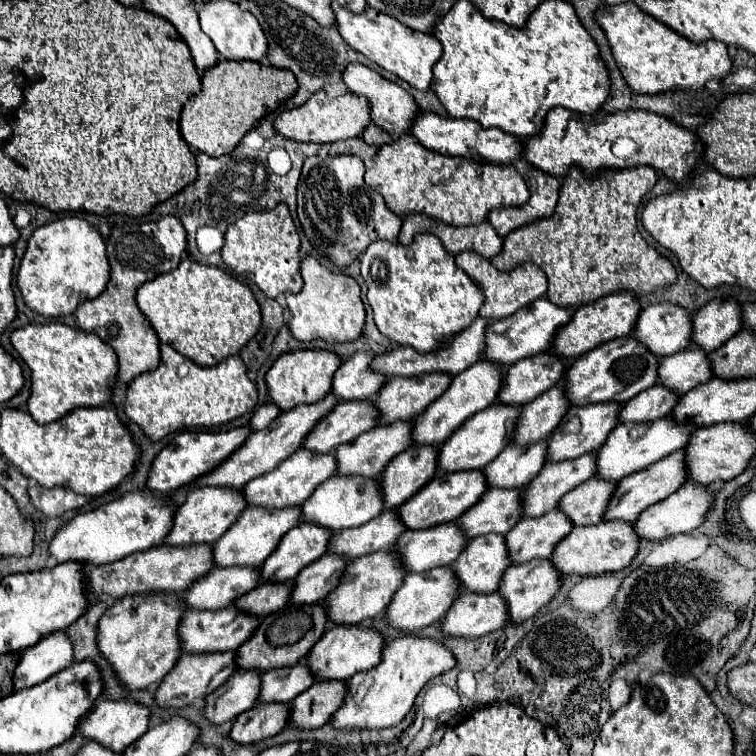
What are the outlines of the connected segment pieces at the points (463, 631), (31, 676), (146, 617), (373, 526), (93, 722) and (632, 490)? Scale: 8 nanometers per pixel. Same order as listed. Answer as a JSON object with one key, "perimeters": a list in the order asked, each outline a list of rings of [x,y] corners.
{"perimeters":[[[[461,591],[441,619],[441,631],[447,637],[477,639],[501,629],[507,619],[505,603],[497,593],[477,595]]],[[[57,631],[19,655],[13,671],[13,689],[39,685],[73,663],[73,645],[65,631]]],[[[149,593],[119,599],[101,615],[97,623],[97,647],[113,667],[123,689],[147,689],[171,671],[181,653],[177,647],[177,619],[181,619],[183,611],[185,607],[177,595]]],[[[385,509],[377,519],[371,519],[361,527],[331,535],[327,553],[339,555],[345,561],[353,561],[357,557],[389,549],[389,543],[393,543],[393,539],[397,539],[397,535],[403,531],[405,525],[399,525],[397,513],[393,509]]],[[[97,699],[91,707],[91,711],[79,721],[77,731],[81,737],[85,737],[87,741],[95,741],[111,751],[121,753],[127,745],[131,745],[133,741],[137,741],[145,731],[147,731],[147,723],[149,723],[149,709],[145,709],[143,705],[131,703],[131,701],[105,701],[105,699]]],[[[677,451],[673,455],[667,455],[665,459],[659,459],[651,467],[621,479],[617,483],[617,489],[615,489],[609,505],[607,505],[603,521],[627,521],[627,523],[633,523],[641,515],[643,509],[647,509],[649,505],[665,499],[667,495],[677,491],[683,483],[685,483],[685,467],[681,467],[681,451]]]]}

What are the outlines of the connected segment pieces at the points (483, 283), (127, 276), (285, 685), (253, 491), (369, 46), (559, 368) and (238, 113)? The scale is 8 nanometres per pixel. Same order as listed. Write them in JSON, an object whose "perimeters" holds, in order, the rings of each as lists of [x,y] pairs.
{"perimeters":[[[[465,251],[465,253],[457,255],[455,263],[485,293],[485,305],[481,307],[479,317],[489,319],[489,321],[497,321],[497,319],[513,315],[515,311],[519,311],[519,309],[531,305],[533,301],[537,301],[539,297],[543,297],[545,291],[547,291],[545,273],[541,273],[541,269],[537,269],[535,265],[529,265],[529,263],[525,263],[523,267],[513,269],[513,273],[503,273],[503,271],[497,271],[485,257],[481,257],[481,255],[473,253],[473,251]]],[[[165,217],[157,223],[129,223],[123,227],[115,227],[107,239],[107,257],[111,265],[111,279],[105,291],[85,301],[75,311],[75,325],[81,331],[95,333],[113,347],[117,353],[117,381],[129,383],[137,375],[151,371],[159,363],[159,339],[153,331],[151,323],[147,323],[145,315],[135,305],[135,291],[143,283],[155,279],[157,275],[169,273],[181,261],[185,253],[185,229],[175,217]]],[[[305,661],[283,667],[277,671],[267,671],[261,675],[261,691],[259,701],[261,703],[291,703],[299,693],[309,689],[313,685],[313,677],[309,675],[309,669],[305,667]]],[[[295,451],[271,473],[265,473],[243,487],[243,497],[249,507],[271,507],[271,509],[289,509],[299,507],[319,483],[329,479],[335,473],[333,455],[309,455],[309,451]]],[[[333,3],[333,11],[337,17],[337,29],[339,29],[341,37],[355,51],[363,53],[367,59],[371,59],[375,65],[387,69],[389,73],[395,73],[397,77],[407,81],[411,87],[415,87],[419,91],[429,91],[431,77],[433,77],[433,73],[431,73],[433,65],[441,59],[441,53],[443,53],[441,43],[433,35],[413,31],[413,29],[405,27],[403,23],[399,23],[397,19],[393,19],[389,15],[381,15],[379,11],[373,11],[373,9],[367,9],[365,13],[357,15],[357,13],[351,13],[349,9],[341,7],[339,3]]],[[[549,353],[521,359],[507,369],[501,381],[497,403],[521,407],[557,385],[563,371],[565,363]]],[[[219,61],[217,67],[205,71],[203,89],[191,95],[181,113],[181,135],[205,155],[221,157],[237,149],[243,137],[255,129],[273,107],[297,93],[297,81],[291,71],[265,67],[249,61]]]]}

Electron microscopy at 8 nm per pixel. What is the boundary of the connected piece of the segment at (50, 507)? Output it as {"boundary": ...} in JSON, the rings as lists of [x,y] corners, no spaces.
{"boundary":[[[39,485],[29,487],[29,499],[47,517],[59,517],[65,511],[77,509],[85,503],[85,497],[73,493],[73,491],[61,491],[61,489],[45,489]]]}

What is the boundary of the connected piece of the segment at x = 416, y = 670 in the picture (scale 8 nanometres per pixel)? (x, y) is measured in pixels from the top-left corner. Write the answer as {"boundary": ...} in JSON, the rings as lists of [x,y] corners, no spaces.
{"boundary":[[[413,635],[397,637],[395,641],[387,643],[381,653],[381,663],[369,671],[357,673],[347,681],[347,691],[357,689],[361,683],[369,681],[369,691],[363,697],[361,705],[353,701],[345,701],[331,717],[331,725],[335,731],[351,731],[351,729],[387,729],[395,727],[405,719],[411,711],[417,693],[437,675],[453,669],[455,659],[445,651],[441,643],[431,639],[417,639]]]}

